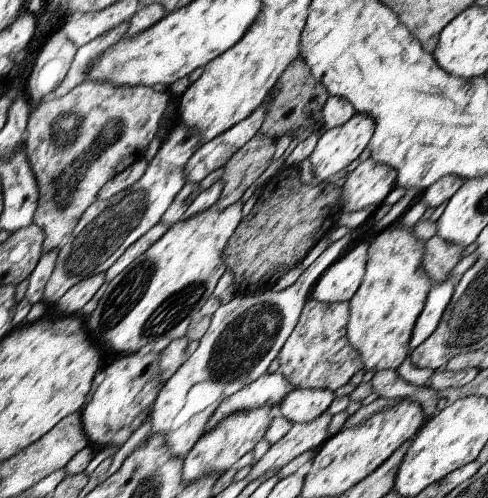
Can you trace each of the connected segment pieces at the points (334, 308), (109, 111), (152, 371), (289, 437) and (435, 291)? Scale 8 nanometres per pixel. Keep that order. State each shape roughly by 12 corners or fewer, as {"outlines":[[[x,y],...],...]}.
{"outlines":[[[309,296],[278,353],[299,389],[348,390],[363,368],[349,302]],[[82,81],[31,111],[43,252],[142,160],[172,100]],[[160,352],[122,354],[82,408],[92,446],[151,418]],[[330,412],[292,428],[252,465],[249,482],[326,441]],[[457,279],[434,284],[412,329],[411,351],[439,327]]]}

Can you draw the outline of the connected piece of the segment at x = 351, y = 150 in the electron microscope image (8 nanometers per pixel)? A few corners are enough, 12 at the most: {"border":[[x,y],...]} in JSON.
{"border":[[356,112],[309,156],[318,182],[369,146],[375,120]]}

